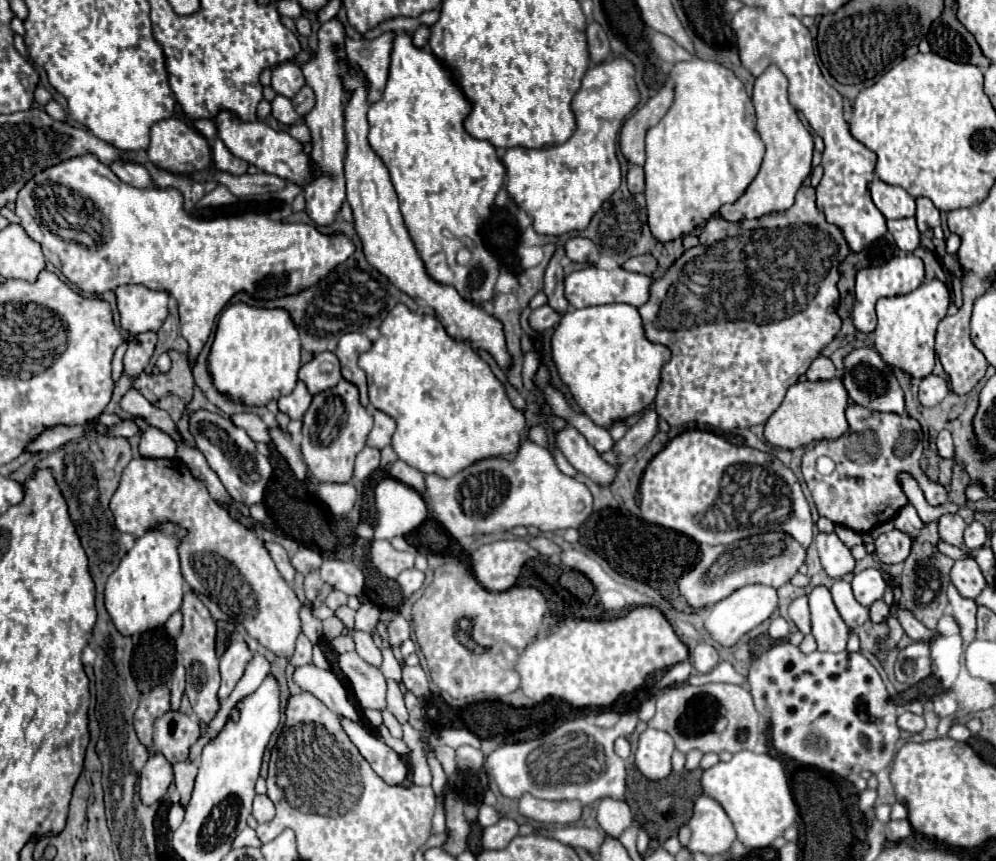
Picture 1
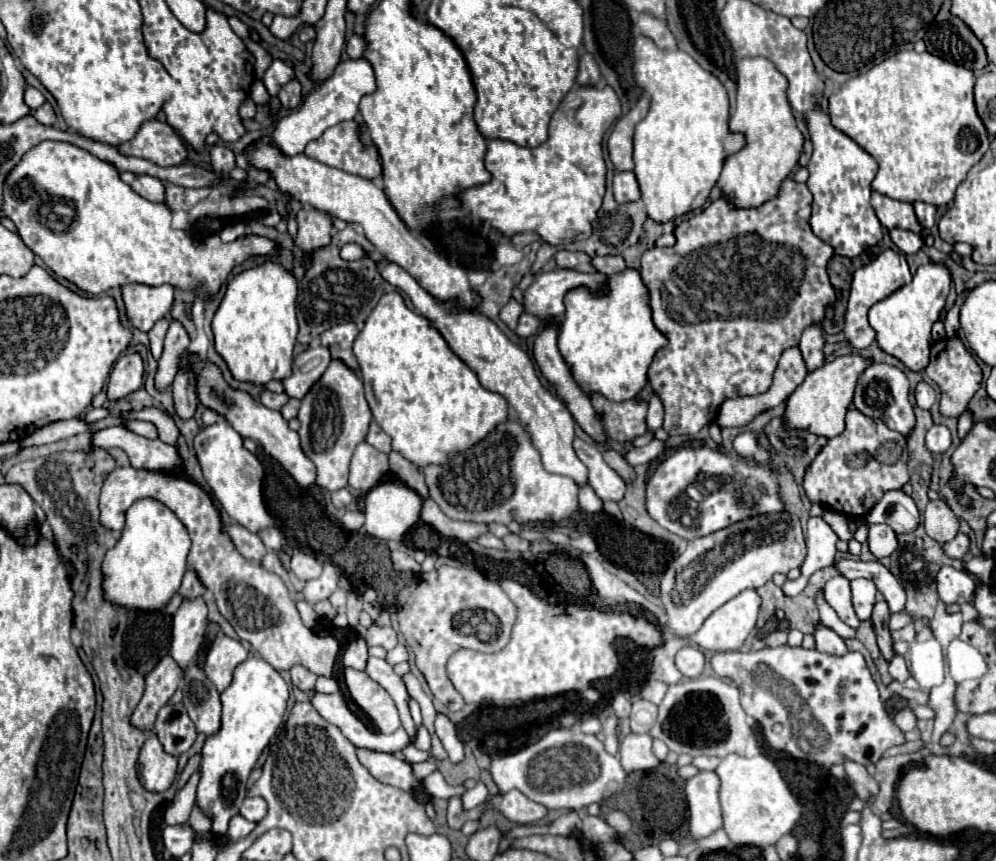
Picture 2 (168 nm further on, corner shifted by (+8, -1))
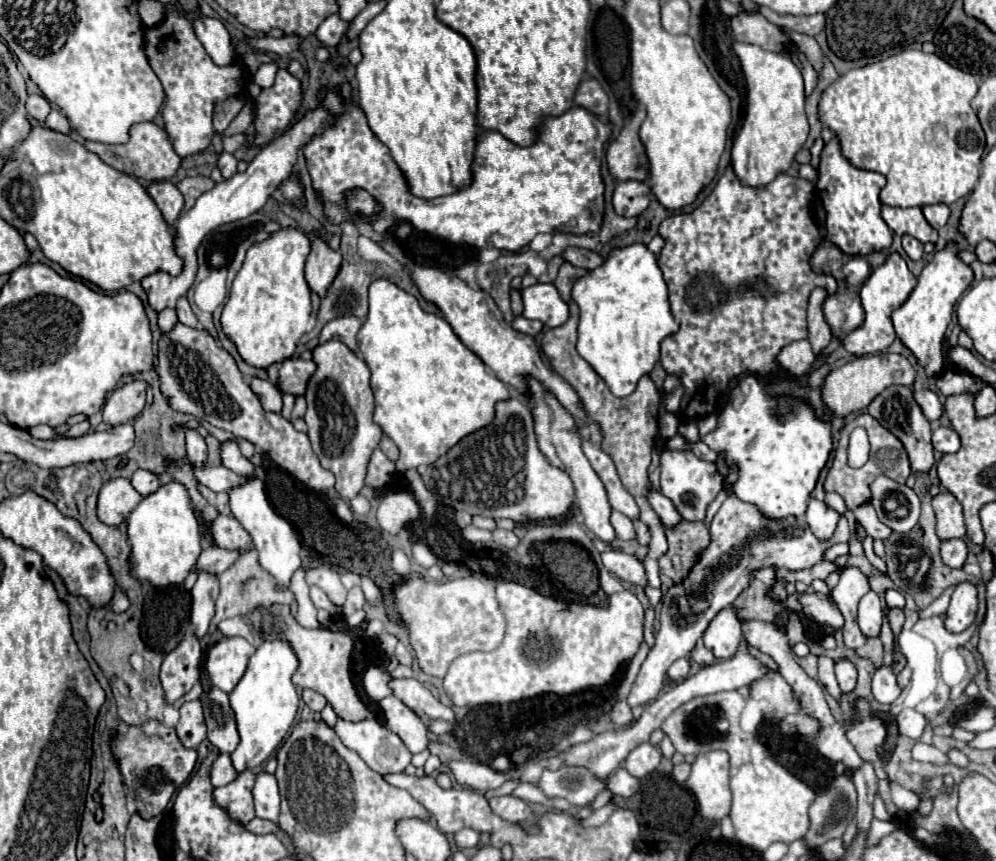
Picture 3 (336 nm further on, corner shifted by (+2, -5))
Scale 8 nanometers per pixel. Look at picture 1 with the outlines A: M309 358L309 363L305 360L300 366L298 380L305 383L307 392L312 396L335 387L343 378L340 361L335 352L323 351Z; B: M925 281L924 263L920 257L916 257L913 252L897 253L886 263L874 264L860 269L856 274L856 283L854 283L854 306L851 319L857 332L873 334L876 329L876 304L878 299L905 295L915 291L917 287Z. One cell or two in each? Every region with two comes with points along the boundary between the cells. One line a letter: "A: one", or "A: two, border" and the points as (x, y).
A: one
B: one

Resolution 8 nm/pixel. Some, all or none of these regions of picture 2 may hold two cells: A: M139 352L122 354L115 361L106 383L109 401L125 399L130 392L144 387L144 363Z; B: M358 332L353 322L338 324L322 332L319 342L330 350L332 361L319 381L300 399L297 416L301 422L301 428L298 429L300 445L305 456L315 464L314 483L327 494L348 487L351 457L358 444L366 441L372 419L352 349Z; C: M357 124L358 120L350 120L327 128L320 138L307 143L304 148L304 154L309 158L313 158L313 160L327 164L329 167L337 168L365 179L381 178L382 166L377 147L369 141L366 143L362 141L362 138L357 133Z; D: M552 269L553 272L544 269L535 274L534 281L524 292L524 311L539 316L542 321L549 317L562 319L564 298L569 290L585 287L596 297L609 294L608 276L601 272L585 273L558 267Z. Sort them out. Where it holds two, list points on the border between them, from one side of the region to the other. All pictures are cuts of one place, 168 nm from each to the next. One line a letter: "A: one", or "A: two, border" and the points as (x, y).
A: one
B: two, border (332, 359), (338, 359), (351, 369), (357, 371)
C: one
D: one

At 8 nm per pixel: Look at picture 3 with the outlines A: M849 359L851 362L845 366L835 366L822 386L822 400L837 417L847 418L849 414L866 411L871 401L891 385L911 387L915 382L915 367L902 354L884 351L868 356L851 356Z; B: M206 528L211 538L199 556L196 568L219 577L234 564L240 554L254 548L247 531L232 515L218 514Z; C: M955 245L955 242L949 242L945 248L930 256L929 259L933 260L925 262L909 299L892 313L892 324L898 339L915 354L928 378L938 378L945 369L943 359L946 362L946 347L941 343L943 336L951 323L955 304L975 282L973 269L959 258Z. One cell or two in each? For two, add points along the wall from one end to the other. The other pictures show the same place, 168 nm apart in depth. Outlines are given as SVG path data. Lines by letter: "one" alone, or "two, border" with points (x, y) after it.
A: one
B: two, border (210, 541), (221, 547), (237, 549), (241, 552)
C: one

